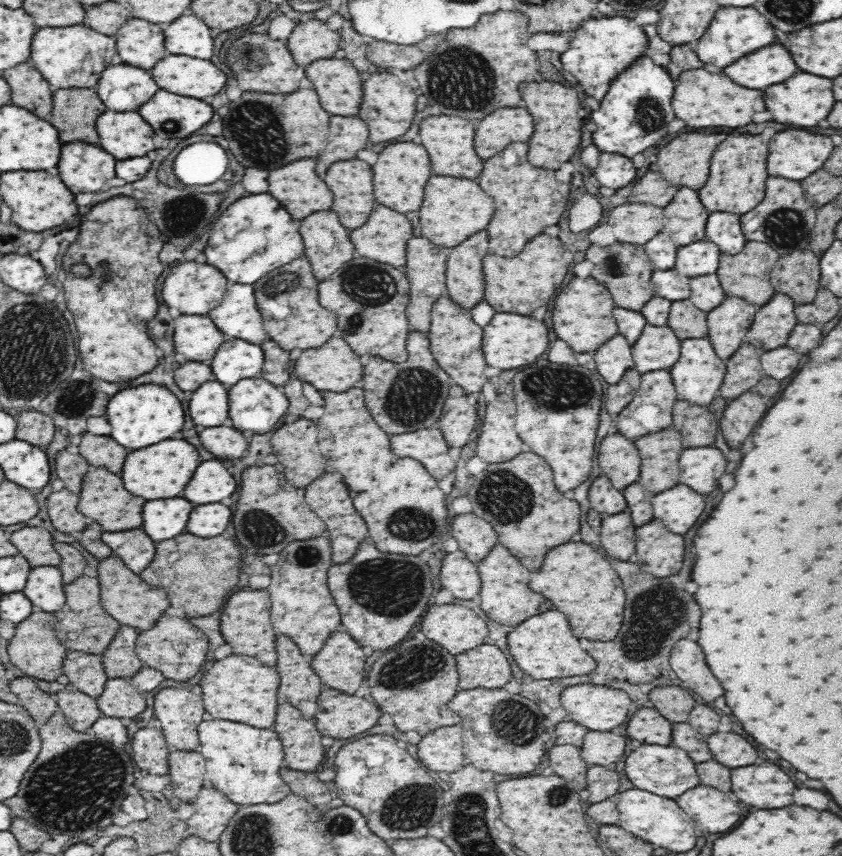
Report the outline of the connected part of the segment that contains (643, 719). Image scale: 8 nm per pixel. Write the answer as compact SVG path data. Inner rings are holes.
M639 706L640 710L628 720L628 736L644 744L670 744L672 724L662 718L654 708Z

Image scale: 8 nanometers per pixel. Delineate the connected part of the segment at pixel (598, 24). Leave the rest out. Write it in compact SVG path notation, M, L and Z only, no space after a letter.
M620 14L599 20L590 18L582 24L580 30L575 30L574 34L576 36L571 40L572 46L560 56L562 64L570 74L578 78L584 92L598 102L602 102L613 80L634 64L648 46L648 36L644 34L644 30L634 20L620 18Z

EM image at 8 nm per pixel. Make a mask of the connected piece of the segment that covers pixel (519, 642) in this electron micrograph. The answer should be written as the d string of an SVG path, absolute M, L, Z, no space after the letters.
M548 610L544 614L536 614L524 620L512 632L506 634L506 643L509 654L514 657L518 666L534 680L582 676L596 668L592 656L586 654L580 648L578 638L572 636L566 616L558 610Z

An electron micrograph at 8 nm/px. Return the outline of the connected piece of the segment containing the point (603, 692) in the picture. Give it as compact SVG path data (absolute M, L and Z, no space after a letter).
M601 684L568 686L561 692L568 720L602 732L626 722L632 702L627 692Z

